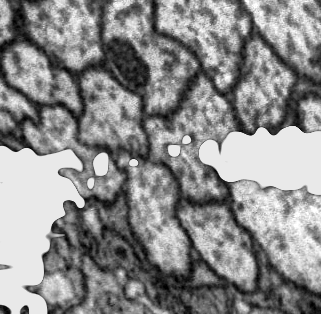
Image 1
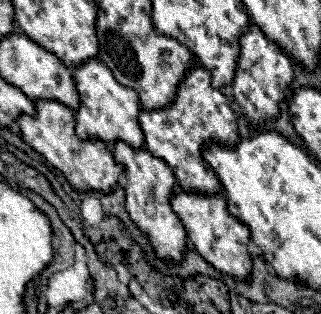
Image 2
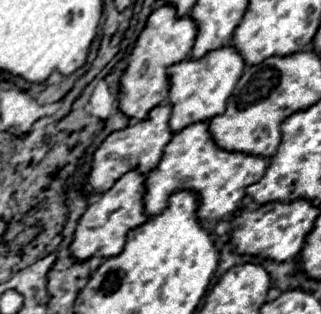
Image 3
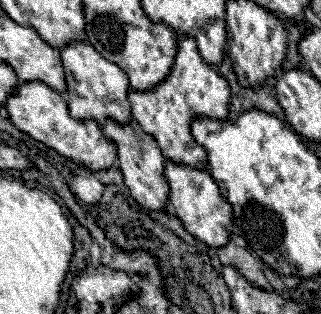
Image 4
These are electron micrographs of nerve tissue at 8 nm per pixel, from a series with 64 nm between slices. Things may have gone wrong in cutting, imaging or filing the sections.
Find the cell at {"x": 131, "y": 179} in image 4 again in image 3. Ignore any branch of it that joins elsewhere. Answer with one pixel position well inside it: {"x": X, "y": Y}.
{"x": 139, "y": 146}

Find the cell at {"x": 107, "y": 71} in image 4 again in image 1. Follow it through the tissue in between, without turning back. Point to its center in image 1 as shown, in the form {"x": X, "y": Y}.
{"x": 113, "y": 116}

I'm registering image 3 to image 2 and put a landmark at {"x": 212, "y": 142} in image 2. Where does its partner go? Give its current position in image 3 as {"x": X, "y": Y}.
{"x": 188, "y": 203}

